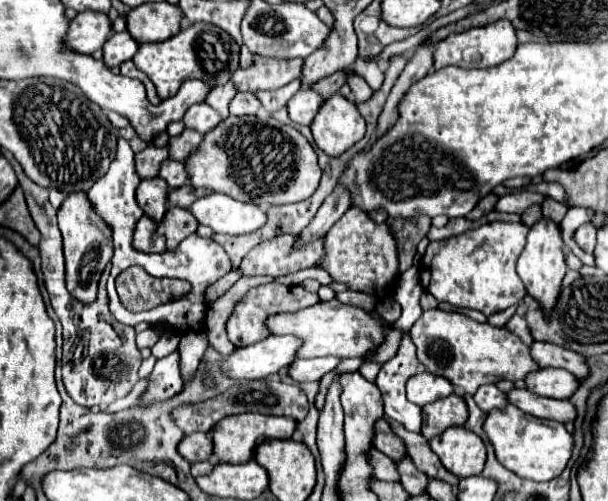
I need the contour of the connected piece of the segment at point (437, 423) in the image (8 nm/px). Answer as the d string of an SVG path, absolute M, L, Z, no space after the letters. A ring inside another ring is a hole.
M452 393L444 399L438 399L424 409L424 427L422 435L430 441L436 433L444 433L448 427L460 427L468 419L468 407L458 393Z

